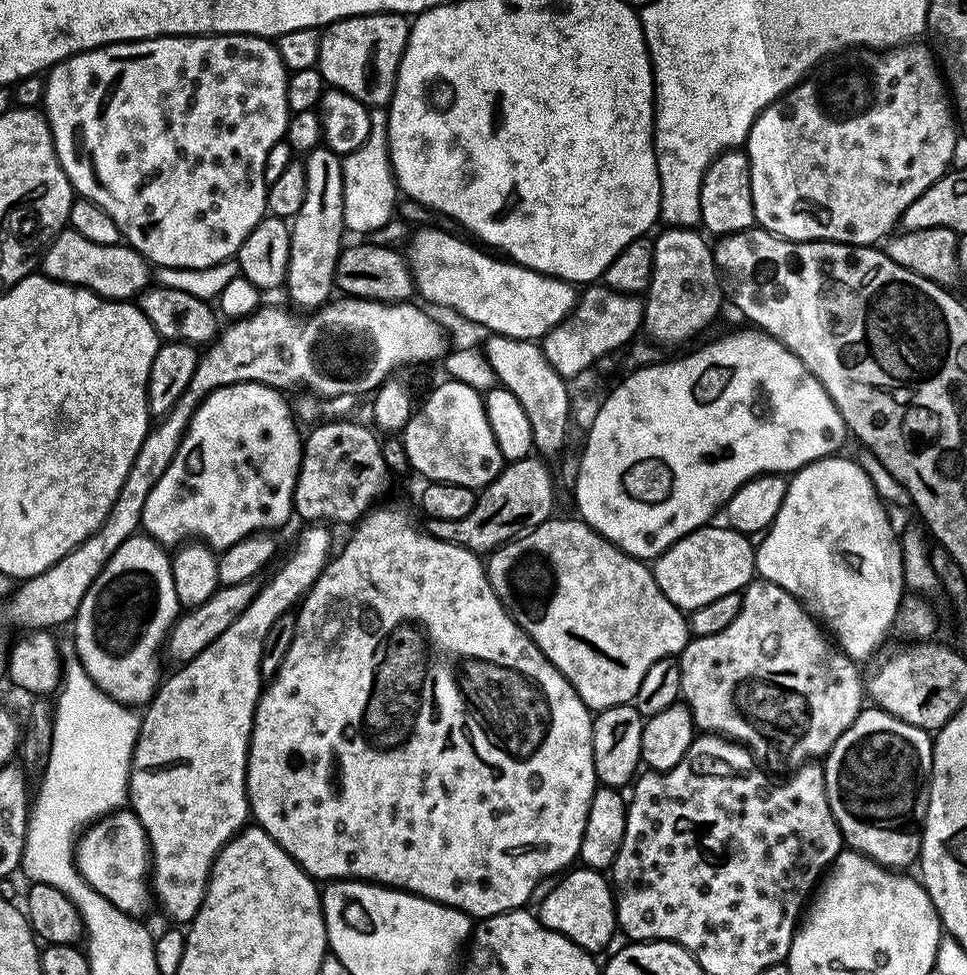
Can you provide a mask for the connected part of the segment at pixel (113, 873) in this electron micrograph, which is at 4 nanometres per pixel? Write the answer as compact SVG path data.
M117 810L89 824L76 841L76 869L118 910L128 916L143 917L148 907L153 907L154 897L150 887L150 849L148 835L131 810Z

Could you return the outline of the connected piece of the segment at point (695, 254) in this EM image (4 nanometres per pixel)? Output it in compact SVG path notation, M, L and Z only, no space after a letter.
M696 228L663 229L660 237L655 237L654 270L648 284L644 300L643 331L648 331L647 339L657 345L684 344L691 336L696 336L720 312L722 289L720 274L716 271L716 257L711 243L703 240Z

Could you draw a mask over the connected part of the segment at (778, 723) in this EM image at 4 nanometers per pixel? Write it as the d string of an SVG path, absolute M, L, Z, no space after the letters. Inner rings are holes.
M753 579L752 583L743 589L742 606L734 618L734 622L730 622L730 626L726 626L726 630L718 630L718 634L689 639L678 659L680 662L680 694L683 703L687 704L692 711L692 722L697 729L704 734L715 734L743 744L756 757L757 761L772 774L777 774L776 772L791 774L802 765L819 761L827 756L834 746L834 742L838 742L838 738L850 726L850 722L854 722L854 718L858 718L858 714L866 704L866 684L862 676L860 680L860 672L856 669L859 668L857 661L851 660L845 652L840 651L839 647L826 635L825 629L809 615L804 605L798 603L786 590L782 590L782 586L774 586L774 582L769 580Z

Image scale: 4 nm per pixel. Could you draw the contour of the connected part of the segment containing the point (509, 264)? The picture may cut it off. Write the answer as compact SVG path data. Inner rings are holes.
M424 228L411 233L406 244L406 259L412 270L412 282L417 293L420 292L432 304L441 304L460 316L465 316L472 324L485 328L485 333L509 336L519 340L543 341L546 333L554 330L575 309L578 299L577 285L560 280L557 276L547 276L533 268L524 268L507 258L495 260L483 247L475 243L467 244L440 228Z

